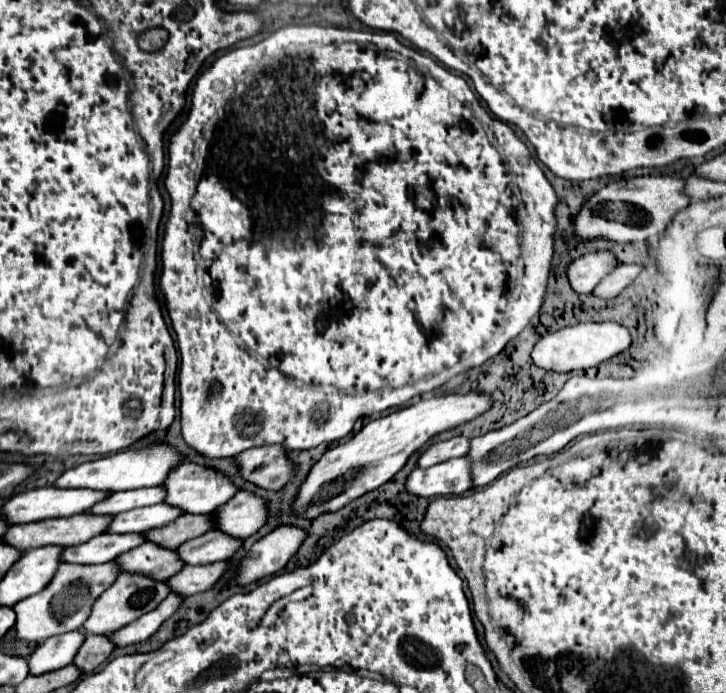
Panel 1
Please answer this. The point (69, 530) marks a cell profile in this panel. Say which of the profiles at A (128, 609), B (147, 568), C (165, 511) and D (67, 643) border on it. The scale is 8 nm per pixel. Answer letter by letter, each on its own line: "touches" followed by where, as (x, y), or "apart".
A: apart
B: apart
C: touches (109, 523)
D: apart

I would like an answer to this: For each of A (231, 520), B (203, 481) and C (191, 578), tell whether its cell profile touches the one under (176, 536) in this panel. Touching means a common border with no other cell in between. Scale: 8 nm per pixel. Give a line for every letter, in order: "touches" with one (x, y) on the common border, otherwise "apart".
A: touches (211, 520)
B: touches (195, 513)
C: apart

